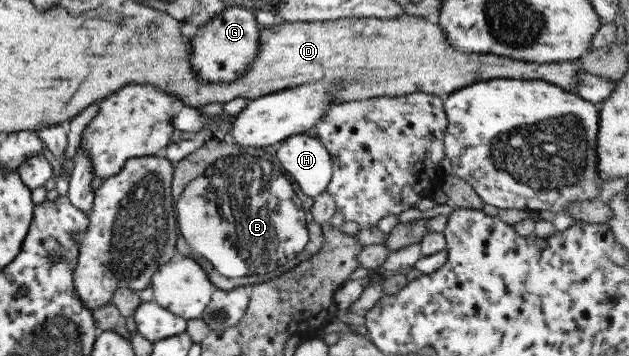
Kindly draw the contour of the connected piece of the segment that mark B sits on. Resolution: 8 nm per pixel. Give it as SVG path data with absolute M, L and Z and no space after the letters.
M207 137L200 148L189 153L175 167L178 170L190 170L192 174L202 174L174 176L171 184L179 233L178 252L188 257L192 256L190 252L194 252L194 256L200 256L200 259L206 260L215 271L225 276L226 284L220 284L220 290L266 282L272 275L284 274L308 260L323 245L322 227L311 213L313 198L302 194L300 188L294 192L292 183L282 172L279 158L261 148L241 147L229 140L219 141Z

